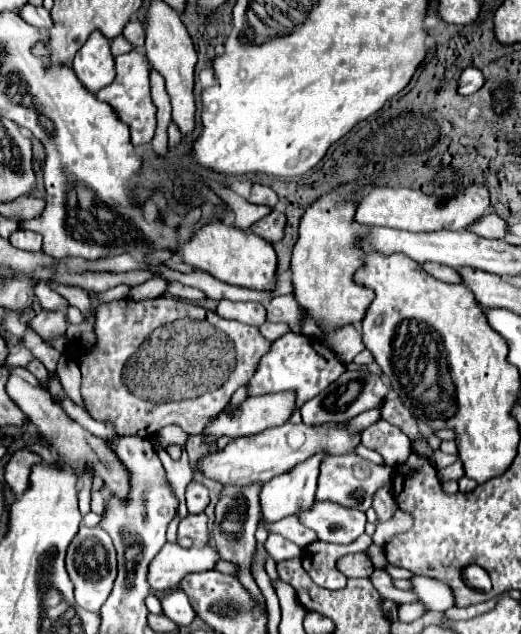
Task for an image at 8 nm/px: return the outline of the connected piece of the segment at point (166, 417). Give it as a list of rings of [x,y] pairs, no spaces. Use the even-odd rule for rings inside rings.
[[[123,298],[123,300],[101,304],[95,316],[95,336],[97,342],[93,348],[73,350],[73,356],[75,360],[79,360],[79,368],[83,374],[81,398],[87,412],[95,420],[113,422],[117,426],[117,432],[123,436],[137,436],[137,434],[145,434],[147,430],[147,438],[151,438],[159,428],[169,424],[181,426],[187,434],[199,434],[205,428],[205,424],[227,406],[233,392],[241,384],[249,382],[249,378],[253,376],[253,366],[257,366],[261,356],[265,356],[265,350],[269,350],[271,346],[271,342],[261,338],[259,328],[235,320],[225,320],[217,312],[205,310],[195,304],[183,304],[183,300],[179,300],[179,304],[173,306],[171,310],[171,298],[155,298],[155,300],[139,300],[139,302],[131,298]],[[177,318],[207,320],[211,326],[225,332],[237,350],[237,362],[233,370],[229,370],[229,378],[225,378],[221,386],[213,386],[213,390],[201,390],[201,394],[193,394],[193,398],[181,398],[181,402],[145,402],[143,398],[137,398],[135,394],[129,394],[129,390],[125,390],[121,370],[129,360],[129,354],[133,354],[133,350],[137,350],[137,346],[141,346],[141,342],[145,342],[145,338],[155,328],[165,326]]]

